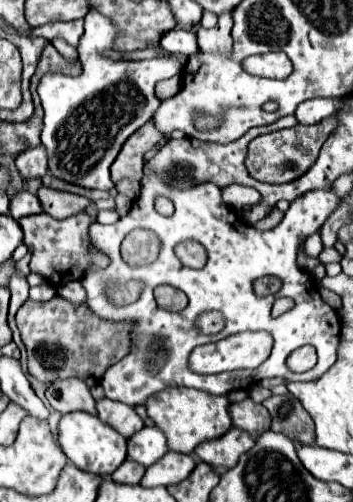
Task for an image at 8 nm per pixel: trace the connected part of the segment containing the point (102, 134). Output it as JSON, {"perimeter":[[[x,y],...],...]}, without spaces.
{"perimeter":[[[83,35],[79,39],[79,57],[81,57],[83,73],[77,77],[47,73],[39,81],[39,89],[37,89],[45,109],[45,127],[41,133],[41,141],[49,153],[49,171],[55,177],[65,179],[69,183],[89,189],[103,189],[103,191],[115,187],[109,175],[109,167],[115,161],[117,153],[121,151],[121,145],[131,133],[135,133],[143,123],[147,123],[153,117],[155,109],[159,107],[159,99],[155,97],[153,91],[155,83],[177,75],[187,63],[187,55],[183,53],[163,53],[157,59],[145,59],[137,63],[107,59],[105,51],[115,49],[115,39],[117,35]]]}

